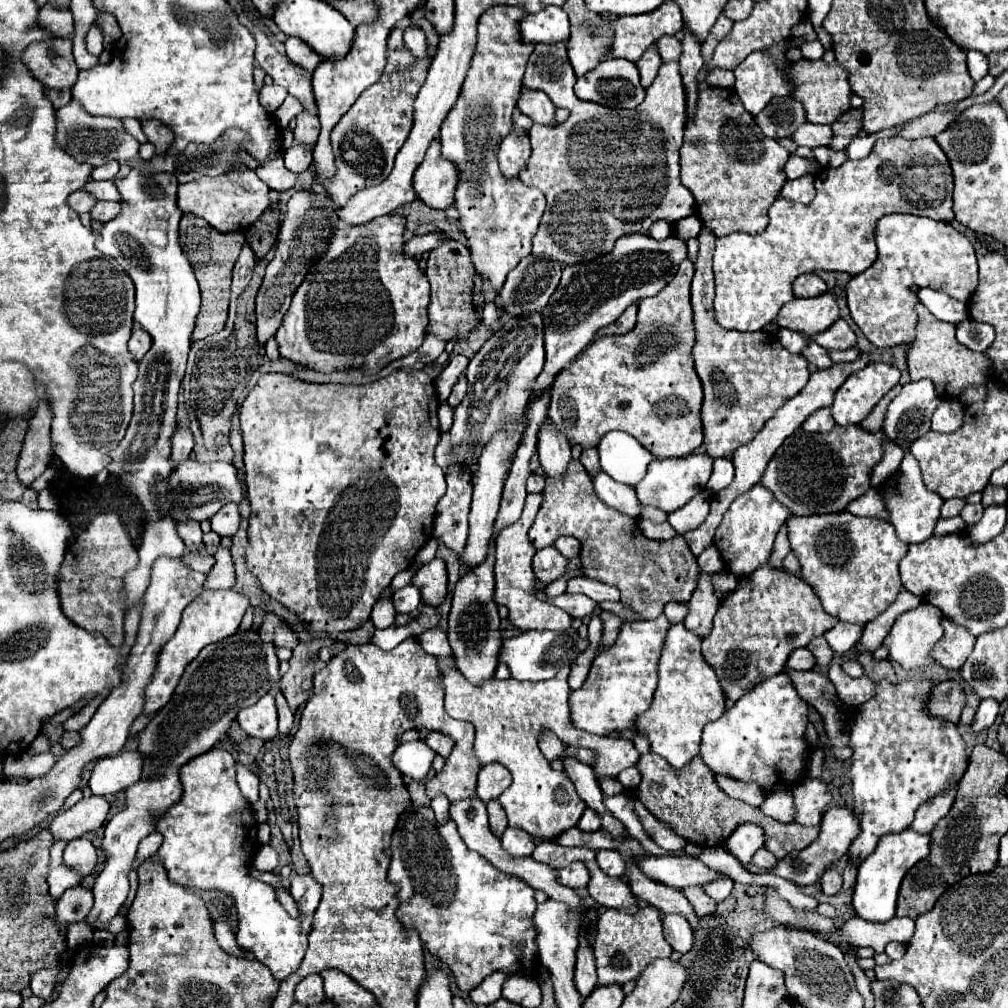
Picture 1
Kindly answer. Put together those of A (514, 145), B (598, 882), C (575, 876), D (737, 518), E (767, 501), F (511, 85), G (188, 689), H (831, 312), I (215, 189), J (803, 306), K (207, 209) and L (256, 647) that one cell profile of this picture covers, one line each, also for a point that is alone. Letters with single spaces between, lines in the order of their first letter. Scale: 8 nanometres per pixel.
A
B
C
D E
F
G L
H J
I K

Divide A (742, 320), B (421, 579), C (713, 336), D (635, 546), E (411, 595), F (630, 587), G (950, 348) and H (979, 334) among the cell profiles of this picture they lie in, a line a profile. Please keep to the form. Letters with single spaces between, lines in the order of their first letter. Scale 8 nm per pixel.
A
B
C
D F
E
G
H

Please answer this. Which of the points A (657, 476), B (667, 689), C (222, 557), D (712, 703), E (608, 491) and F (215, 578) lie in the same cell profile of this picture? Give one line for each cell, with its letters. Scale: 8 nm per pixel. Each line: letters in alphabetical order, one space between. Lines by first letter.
A
B D
C F
E

